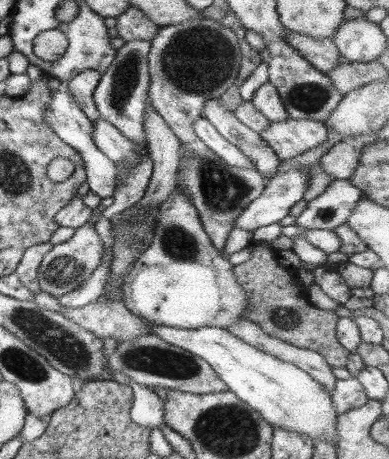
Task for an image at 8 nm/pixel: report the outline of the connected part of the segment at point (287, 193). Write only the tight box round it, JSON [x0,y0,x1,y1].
[233,168,309,232]

